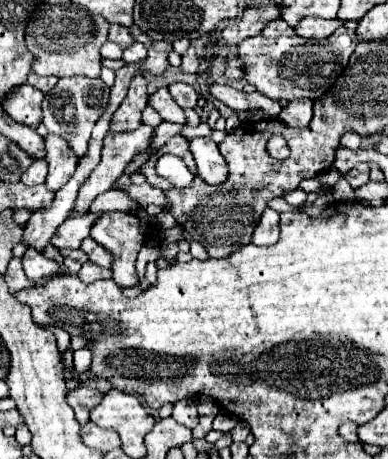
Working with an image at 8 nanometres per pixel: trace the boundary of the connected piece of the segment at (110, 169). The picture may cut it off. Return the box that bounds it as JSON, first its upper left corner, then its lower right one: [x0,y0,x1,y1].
[74,125,152,215]

